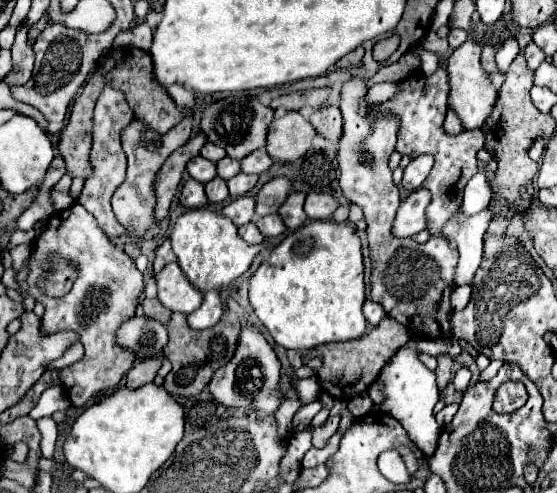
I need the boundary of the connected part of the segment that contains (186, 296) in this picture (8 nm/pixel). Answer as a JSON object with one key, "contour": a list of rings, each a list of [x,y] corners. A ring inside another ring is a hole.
{"contour":[[[176,262],[166,264],[162,272],[158,272],[154,278],[158,286],[158,300],[168,310],[182,312],[188,316],[202,304],[202,294],[188,284],[188,278],[182,274]]]}

